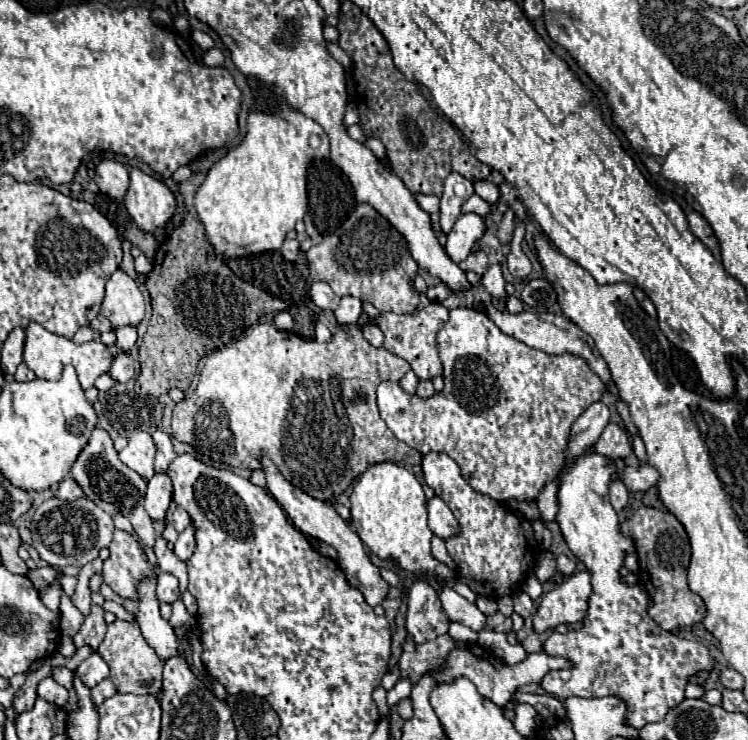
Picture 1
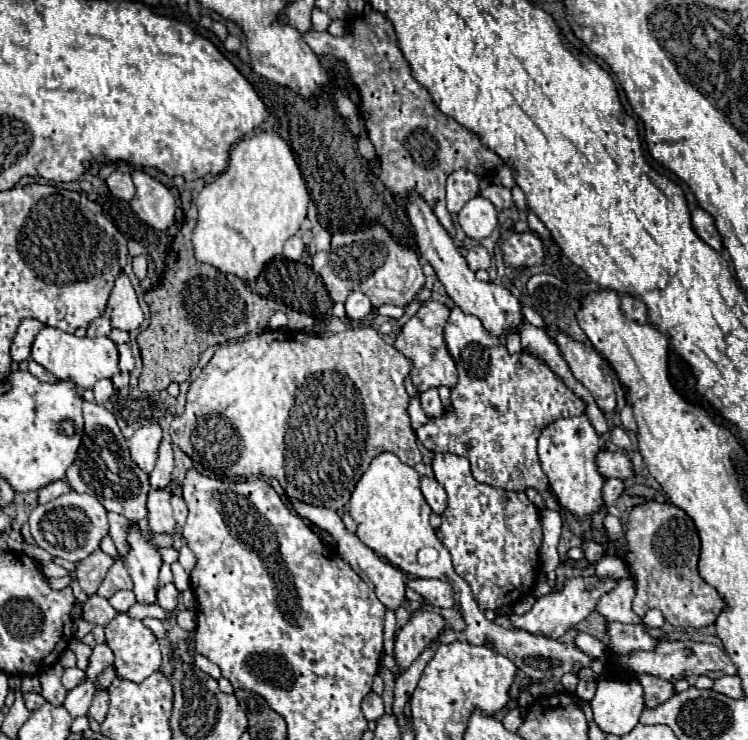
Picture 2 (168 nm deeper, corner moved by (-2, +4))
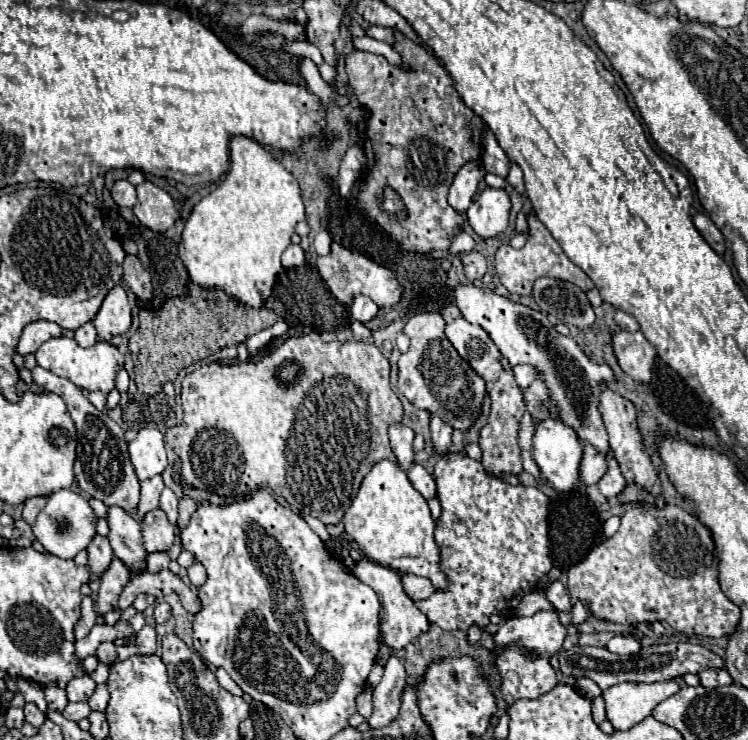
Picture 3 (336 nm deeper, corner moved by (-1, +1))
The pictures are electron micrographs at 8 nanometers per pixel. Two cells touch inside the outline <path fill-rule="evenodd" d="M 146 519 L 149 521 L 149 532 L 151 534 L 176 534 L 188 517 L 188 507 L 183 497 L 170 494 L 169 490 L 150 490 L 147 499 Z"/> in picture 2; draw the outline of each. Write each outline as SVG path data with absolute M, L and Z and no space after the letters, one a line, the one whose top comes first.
M150 490L147 499L146 519L149 521L149 532L151 534L176 534L179 527L175 522L172 505L170 503L170 492L166 490Z
M170 494L170 503L177 526L181 527L188 517L188 507L185 504L183 497L179 495Z

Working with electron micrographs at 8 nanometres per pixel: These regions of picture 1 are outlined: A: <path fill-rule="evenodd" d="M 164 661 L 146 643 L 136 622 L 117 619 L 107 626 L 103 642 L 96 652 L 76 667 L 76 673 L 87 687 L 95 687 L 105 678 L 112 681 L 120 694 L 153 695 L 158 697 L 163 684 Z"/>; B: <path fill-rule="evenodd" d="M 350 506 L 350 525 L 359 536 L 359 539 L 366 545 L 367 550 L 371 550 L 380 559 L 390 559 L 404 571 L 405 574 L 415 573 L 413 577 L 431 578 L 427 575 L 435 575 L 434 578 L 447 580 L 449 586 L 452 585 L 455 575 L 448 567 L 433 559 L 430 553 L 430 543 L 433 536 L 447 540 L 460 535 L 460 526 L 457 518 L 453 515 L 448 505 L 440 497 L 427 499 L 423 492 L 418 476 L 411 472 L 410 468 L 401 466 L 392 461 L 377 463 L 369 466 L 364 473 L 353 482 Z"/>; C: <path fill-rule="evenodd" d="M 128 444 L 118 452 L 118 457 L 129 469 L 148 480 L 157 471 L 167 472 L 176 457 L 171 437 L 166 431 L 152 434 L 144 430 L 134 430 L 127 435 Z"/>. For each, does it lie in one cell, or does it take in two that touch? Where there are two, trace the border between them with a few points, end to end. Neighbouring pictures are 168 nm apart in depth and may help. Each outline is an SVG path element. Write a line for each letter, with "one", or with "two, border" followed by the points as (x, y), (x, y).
A: two, border (95, 652), (107, 665), (108, 677)
B: two, border (428, 500), (426, 503), (427, 525), (434, 535)
C: two, border (151, 434), (150, 436), (155, 445), (153, 467), (156, 471)

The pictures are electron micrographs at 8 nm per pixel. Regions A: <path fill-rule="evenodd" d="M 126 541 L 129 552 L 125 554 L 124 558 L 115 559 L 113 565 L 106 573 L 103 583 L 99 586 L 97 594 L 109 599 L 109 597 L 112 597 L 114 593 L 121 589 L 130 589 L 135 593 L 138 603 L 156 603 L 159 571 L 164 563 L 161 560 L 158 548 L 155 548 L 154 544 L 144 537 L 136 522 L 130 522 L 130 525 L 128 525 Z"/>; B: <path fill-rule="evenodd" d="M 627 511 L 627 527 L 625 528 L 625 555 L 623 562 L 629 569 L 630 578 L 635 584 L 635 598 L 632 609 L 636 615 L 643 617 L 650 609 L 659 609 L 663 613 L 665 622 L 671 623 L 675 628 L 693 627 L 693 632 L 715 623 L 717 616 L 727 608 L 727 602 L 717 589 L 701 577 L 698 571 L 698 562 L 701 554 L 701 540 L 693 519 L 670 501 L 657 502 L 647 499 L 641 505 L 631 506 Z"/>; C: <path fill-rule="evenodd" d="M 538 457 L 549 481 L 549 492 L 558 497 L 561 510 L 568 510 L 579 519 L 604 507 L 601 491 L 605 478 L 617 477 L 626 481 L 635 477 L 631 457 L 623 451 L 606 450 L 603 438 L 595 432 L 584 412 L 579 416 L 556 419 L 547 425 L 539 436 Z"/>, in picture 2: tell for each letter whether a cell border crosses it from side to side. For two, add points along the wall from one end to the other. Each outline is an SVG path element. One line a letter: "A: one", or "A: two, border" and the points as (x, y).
A: two, border (122, 558), (123, 565), (133, 583), (133, 589)
B: one
C: two, border (603, 447), (595, 456), (595, 464), (598, 472), (604, 478)

